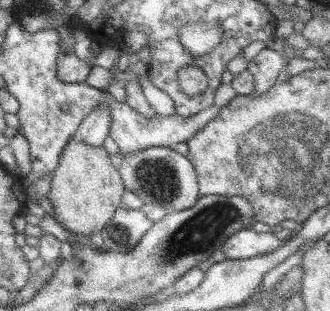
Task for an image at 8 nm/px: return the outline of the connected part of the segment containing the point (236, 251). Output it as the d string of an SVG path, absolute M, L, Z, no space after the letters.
M250 228L228 236L220 249L227 260L244 260L268 254L281 243L272 232L258 233Z

